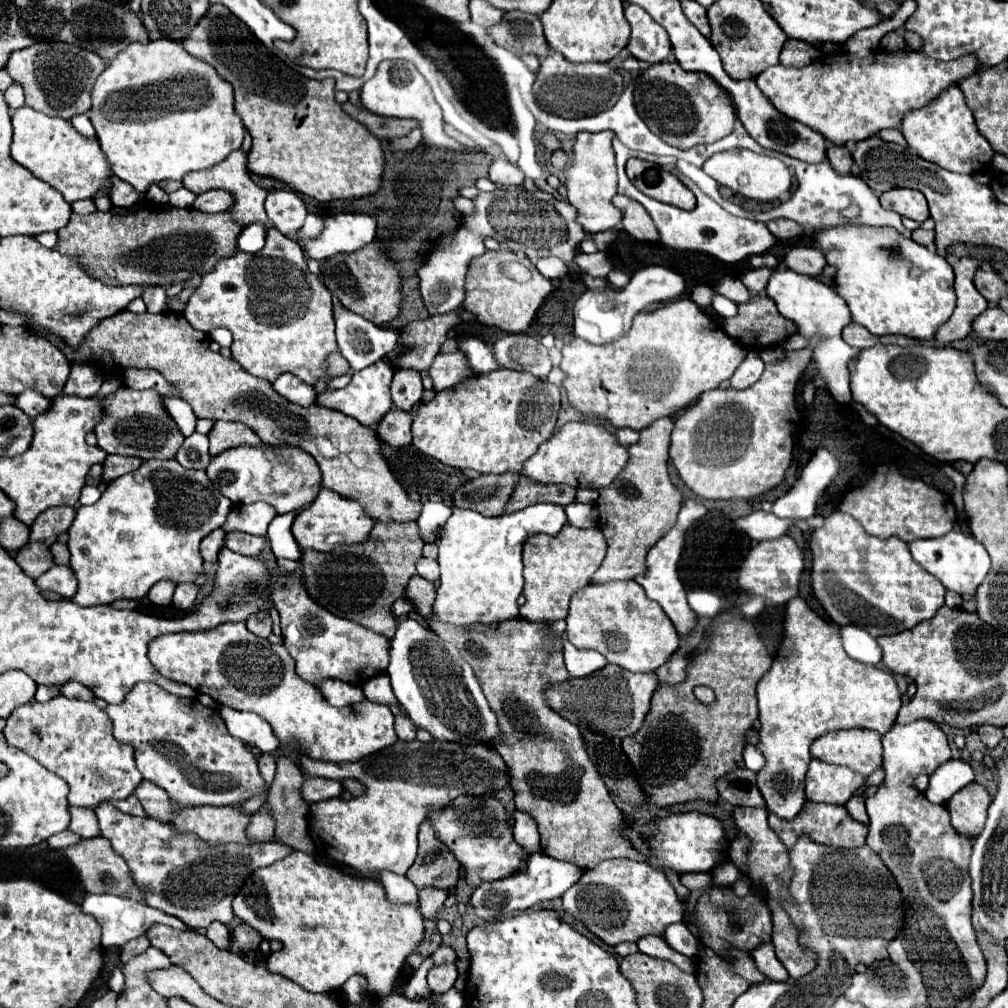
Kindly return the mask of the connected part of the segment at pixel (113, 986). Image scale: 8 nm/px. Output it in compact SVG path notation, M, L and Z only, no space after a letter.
M120 967L114 968L108 976L108 986L110 990L114 990L116 994L120 994L122 986L124 986L124 976L122 976L122 969Z

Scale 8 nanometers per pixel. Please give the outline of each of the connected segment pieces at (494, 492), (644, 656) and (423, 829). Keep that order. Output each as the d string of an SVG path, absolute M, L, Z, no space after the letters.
M506 472L500 476L484 474L468 480L452 494L454 508L470 508L482 516L500 516L510 492L514 490L520 474Z
M634 580L628 582L604 582L588 584L580 588L570 600L570 612L566 616L566 636L576 648L598 650L610 664L618 664L630 672L650 672L662 666L678 650L678 632L664 610L644 594L644 588Z
M424 820L420 824L418 842L420 842L418 856L410 870L406 872L406 878L418 888L422 886L434 886L442 890L454 888L460 878L460 862L436 836L430 820Z

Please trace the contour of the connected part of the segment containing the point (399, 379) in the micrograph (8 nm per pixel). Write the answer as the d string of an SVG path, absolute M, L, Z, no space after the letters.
M396 370L390 392L392 392L392 402L396 408L412 410L412 406L420 402L424 392L420 374L414 370Z

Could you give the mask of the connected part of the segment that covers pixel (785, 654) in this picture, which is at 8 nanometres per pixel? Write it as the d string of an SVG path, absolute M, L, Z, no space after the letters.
M802 598L790 600L784 620L784 640L778 648L778 656L772 668L758 682L758 710L762 724L758 748L766 758L766 766L758 772L758 788L764 796L768 812L774 812L782 820L792 820L806 804L804 776L810 762L808 750L816 738L826 732L846 728L868 728L886 734L894 726L900 706L900 692L890 672L852 660L842 648L842 638L836 626L824 622Z

